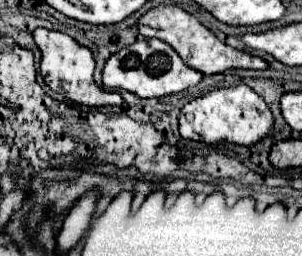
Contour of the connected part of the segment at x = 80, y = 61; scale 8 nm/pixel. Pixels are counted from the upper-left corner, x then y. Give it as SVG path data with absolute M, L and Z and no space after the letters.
M36 28L32 32L32 36L34 36L36 46L42 52L42 62L40 62L42 78L54 92L60 92L68 100L72 100L76 104L84 104L84 106L100 108L100 106L108 106L108 104L122 104L122 98L118 92L104 92L92 80L96 62L88 48L80 46L72 36L68 36L64 32L54 32L54 30L46 30L46 28Z

